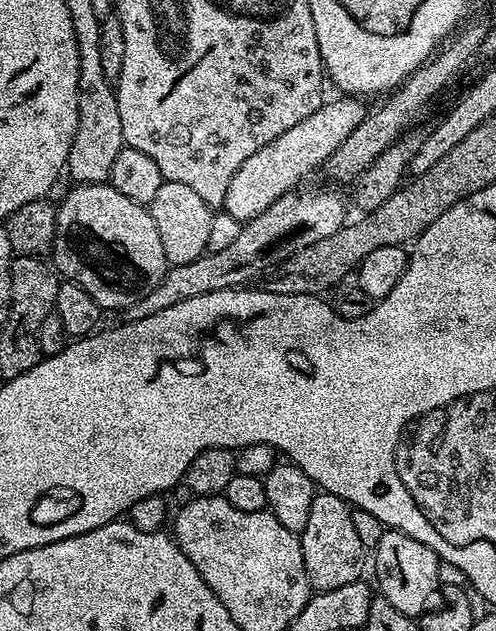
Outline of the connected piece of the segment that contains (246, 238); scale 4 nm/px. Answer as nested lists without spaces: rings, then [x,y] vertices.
[[[300,187],[282,195],[260,217],[241,224],[238,239],[231,249],[221,253],[208,253],[194,259],[194,263],[171,266],[162,283],[158,283],[158,287],[154,287],[150,295],[138,299],[138,303],[134,303],[126,310],[127,320],[146,321],[150,315],[164,313],[166,307],[174,307],[174,303],[182,303],[182,299],[194,299],[194,295],[206,295],[210,291],[222,291],[251,282],[248,280],[252,276],[255,278],[261,272],[255,253],[259,249],[266,248],[268,241],[282,236],[287,229],[300,229],[300,239],[298,239],[300,245],[318,243],[318,239],[326,235],[334,235],[334,231],[338,231],[346,224],[343,199],[332,189],[304,188]]]

